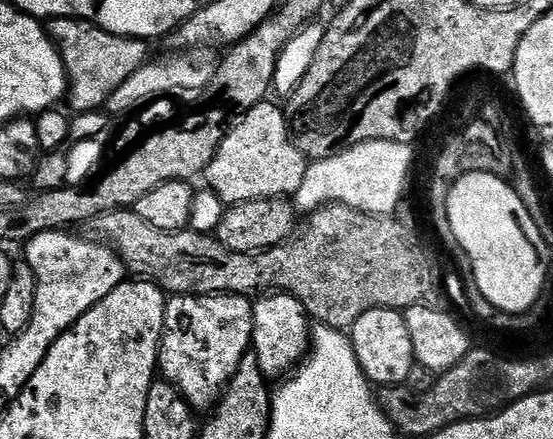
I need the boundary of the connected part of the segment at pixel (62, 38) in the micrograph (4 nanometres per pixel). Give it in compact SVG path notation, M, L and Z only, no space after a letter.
M49 18L46 22L48 37L52 39L52 43L56 45L56 50L60 54L60 58L64 61L64 73L68 75L68 89L66 91L66 102L73 106L76 112L83 111L99 111L101 107L107 103L110 96L114 96L114 92L118 92L118 88L122 88L122 84L126 84L126 80L130 80L130 76L134 76L134 72L138 72L138 68L142 68L144 63L149 61L148 54L149 43L142 38L127 38L126 36L118 36L106 32L100 26L94 25L92 22L87 22L84 18Z

